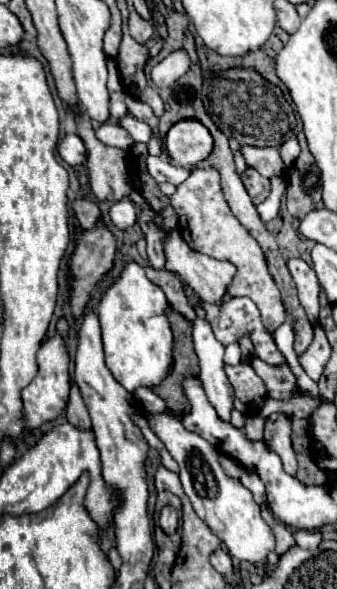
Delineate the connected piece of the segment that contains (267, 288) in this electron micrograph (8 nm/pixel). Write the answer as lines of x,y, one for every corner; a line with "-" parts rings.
196,168
191,171
191,176
181,186
177,186
177,192
171,196
171,204
179,214
177,228
179,232
185,232
185,238
193,250
199,250
215,260
227,260
235,264
237,272
231,284
227,286
227,294
251,298
261,312
261,322
265,330
273,334
277,326
281,326
287,320
279,288
267,272
261,246
251,238
251,234
247,234
247,230
229,210
229,204
223,198
218,171
213,168

